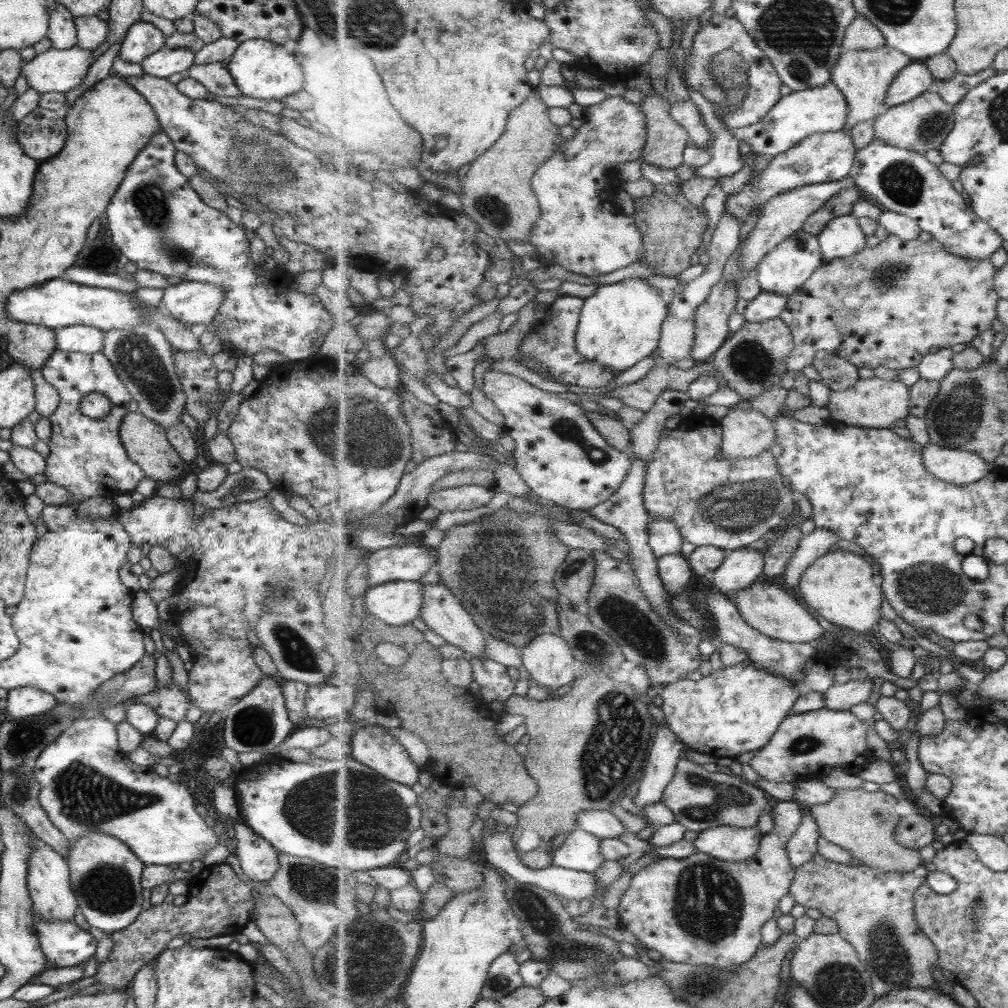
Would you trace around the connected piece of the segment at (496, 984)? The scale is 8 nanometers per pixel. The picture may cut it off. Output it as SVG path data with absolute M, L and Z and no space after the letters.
M511 951L497 957L490 968L489 980L482 990L481 998L498 1001L523 987L524 980L515 954Z

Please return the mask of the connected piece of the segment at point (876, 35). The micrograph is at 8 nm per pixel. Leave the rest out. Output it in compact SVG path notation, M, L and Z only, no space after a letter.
M866 16L858 17L847 27L842 44L844 50L877 50L886 45L886 38Z

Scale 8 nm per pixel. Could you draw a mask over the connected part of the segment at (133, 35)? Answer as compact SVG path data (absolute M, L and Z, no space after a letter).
M143 21L133 23L120 42L118 55L125 62L138 64L148 53L163 47L165 38L155 25Z

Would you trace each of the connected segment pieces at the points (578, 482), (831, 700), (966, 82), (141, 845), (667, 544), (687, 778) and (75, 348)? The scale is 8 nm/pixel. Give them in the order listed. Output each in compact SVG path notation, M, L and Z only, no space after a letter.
M489 369L482 376L481 391L501 410L506 419L503 427L515 442L512 464L533 494L567 509L592 509L609 500L621 488L631 470L630 456L607 442L574 398L541 390L506 372Z
M851 680L847 684L834 684L823 694L827 708L849 711L856 704L867 702L873 692L873 682L865 680Z
M994 67L984 70L981 73L975 73L974 75L963 74L958 70L957 74L949 80L938 80L936 78L933 90L937 90L948 103L955 106L967 96L970 90L973 90L973 88L985 82L989 77L997 74L999 72Z
M101 714L93 717L75 719L55 740L43 748L39 757L34 761L32 774L34 781L39 785L38 803L40 807L45 811L49 822L51 822L67 840L76 840L76 838L87 836L90 832L102 832L103 834L108 834L120 840L144 865L179 865L181 862L190 863L192 860L202 860L205 852L213 848L217 843L217 836L213 832L213 829L205 825L204 819L195 813L196 796L188 791L186 786L169 780L167 777L157 775L151 768L131 763L128 756L124 755L118 749L115 724L107 721Z
M668 518L653 519L649 523L649 544L653 547L655 556L681 552L681 544L685 540L677 525Z
M682 754L677 764L677 772L665 788L661 801L674 811L679 824L700 833L725 825L737 828L758 825L759 817L769 807L767 795L757 784L746 781L737 773L729 776L720 770L707 772L700 764L686 759Z
M73 325L55 330L54 350L91 354L100 352L104 332L91 326Z

